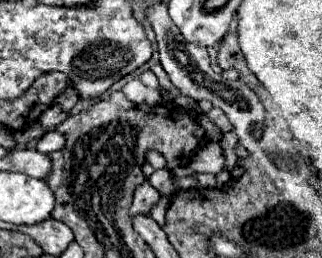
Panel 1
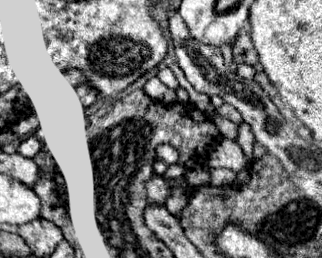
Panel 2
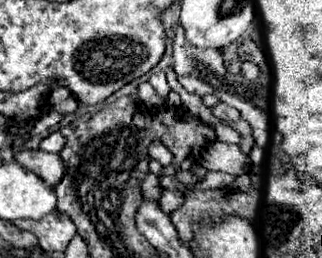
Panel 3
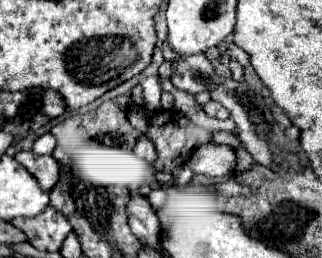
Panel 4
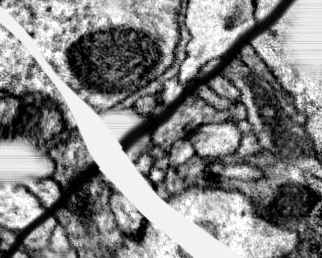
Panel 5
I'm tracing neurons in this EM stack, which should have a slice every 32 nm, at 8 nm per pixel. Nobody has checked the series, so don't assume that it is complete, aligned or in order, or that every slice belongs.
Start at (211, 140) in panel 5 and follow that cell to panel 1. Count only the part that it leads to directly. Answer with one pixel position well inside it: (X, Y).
(211, 159)

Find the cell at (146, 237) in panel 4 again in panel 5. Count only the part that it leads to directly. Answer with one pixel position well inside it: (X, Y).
(130, 221)

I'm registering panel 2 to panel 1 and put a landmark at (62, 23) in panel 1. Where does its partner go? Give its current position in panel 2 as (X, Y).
(77, 20)

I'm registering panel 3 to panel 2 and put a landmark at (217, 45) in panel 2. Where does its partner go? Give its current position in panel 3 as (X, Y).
(218, 47)

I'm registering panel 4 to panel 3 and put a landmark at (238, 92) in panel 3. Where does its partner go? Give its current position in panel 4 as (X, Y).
(228, 93)

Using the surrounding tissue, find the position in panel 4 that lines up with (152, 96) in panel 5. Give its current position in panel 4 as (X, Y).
(127, 96)

